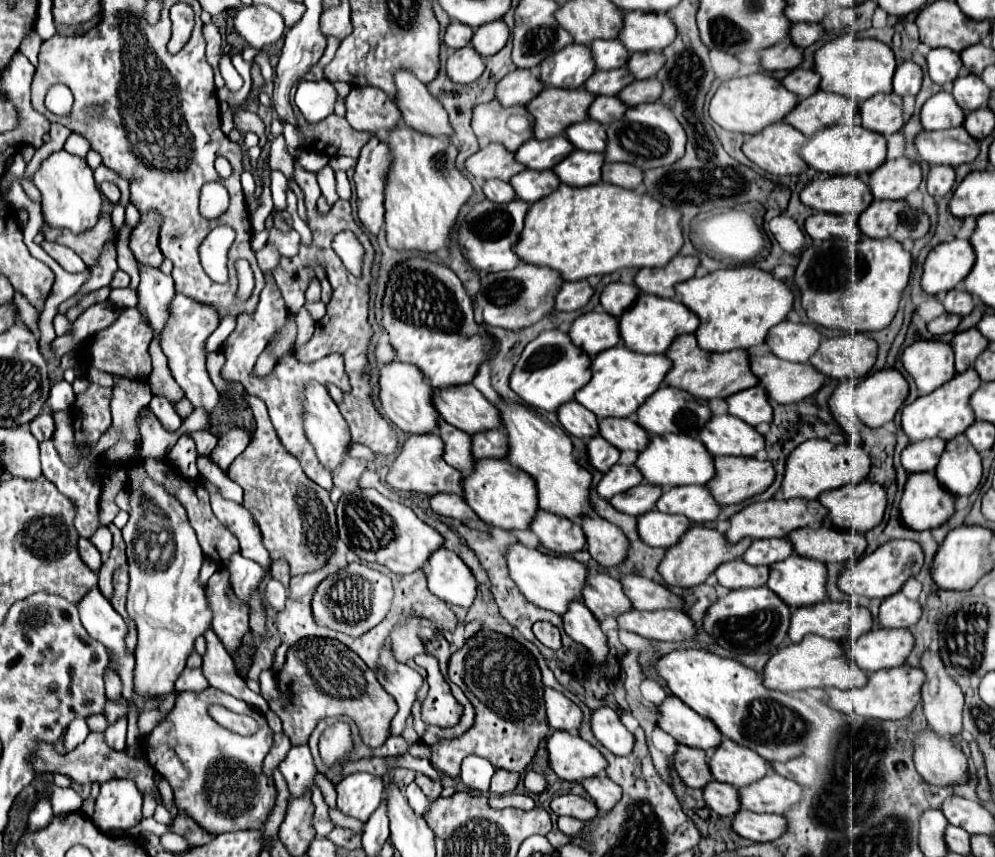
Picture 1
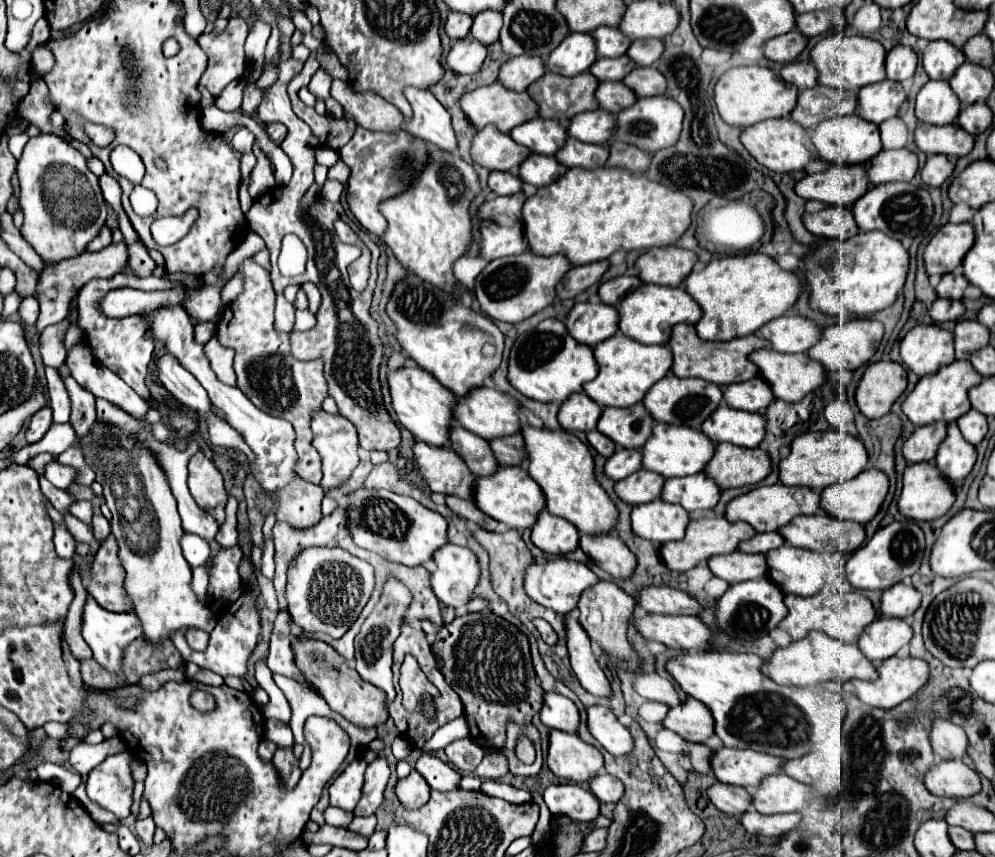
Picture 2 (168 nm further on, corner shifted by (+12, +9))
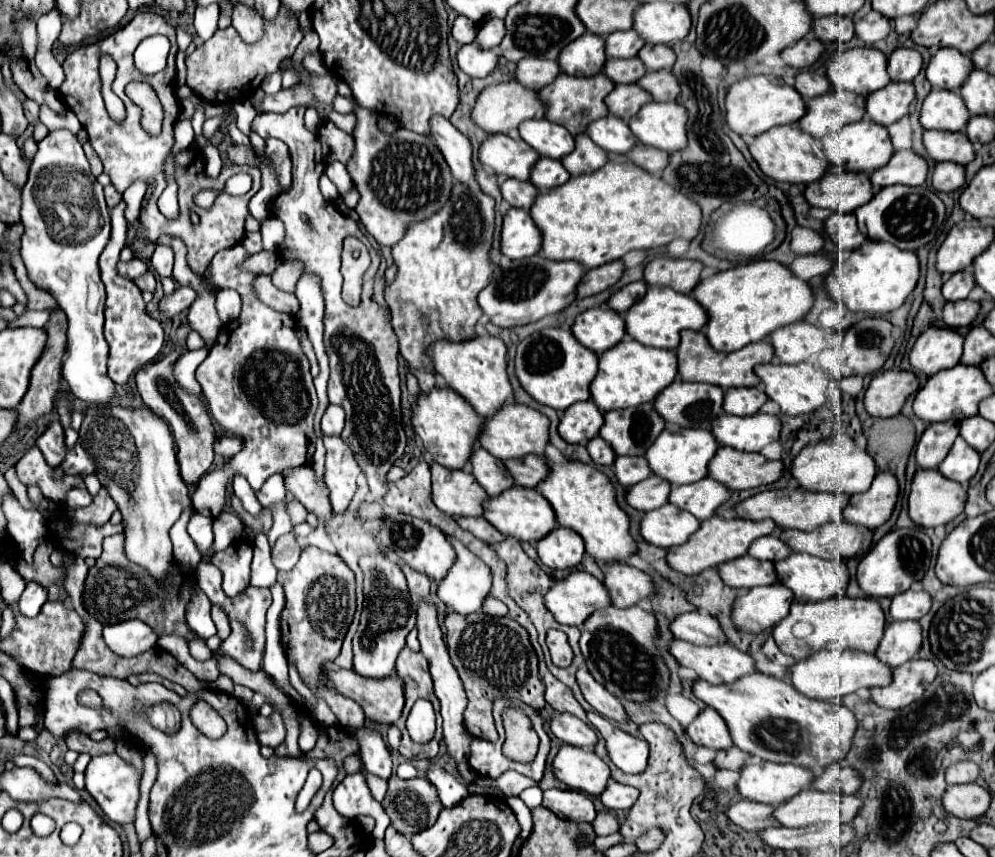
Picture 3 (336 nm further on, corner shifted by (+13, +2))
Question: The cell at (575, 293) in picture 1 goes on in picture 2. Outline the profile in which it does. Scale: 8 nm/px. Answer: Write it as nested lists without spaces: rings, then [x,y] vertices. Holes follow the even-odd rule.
[[[597,261],[591,265],[579,265],[569,269],[563,281],[559,283],[559,289],[557,289],[559,299],[571,299],[583,293],[587,287],[599,283],[599,279],[607,269],[609,269],[609,261]]]

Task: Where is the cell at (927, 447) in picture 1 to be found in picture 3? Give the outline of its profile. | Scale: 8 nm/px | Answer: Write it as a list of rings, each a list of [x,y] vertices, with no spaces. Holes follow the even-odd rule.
[[[946,420],[942,424],[930,424],[916,444],[916,464],[920,468],[938,468],[938,464],[950,452],[958,436],[958,420]]]

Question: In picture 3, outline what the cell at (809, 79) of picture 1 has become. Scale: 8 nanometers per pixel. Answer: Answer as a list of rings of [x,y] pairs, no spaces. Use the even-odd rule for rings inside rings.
[[[798,72],[794,78],[794,88],[800,92],[800,96],[804,100],[820,96],[824,92],[830,90],[830,80],[826,76],[820,74],[812,74],[812,72]]]

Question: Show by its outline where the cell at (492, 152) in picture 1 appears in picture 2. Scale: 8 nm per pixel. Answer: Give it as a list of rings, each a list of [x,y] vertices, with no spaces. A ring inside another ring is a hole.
[[[489,125],[473,137],[471,157],[489,171],[519,171],[519,165],[531,155],[531,149],[519,145],[495,125]]]

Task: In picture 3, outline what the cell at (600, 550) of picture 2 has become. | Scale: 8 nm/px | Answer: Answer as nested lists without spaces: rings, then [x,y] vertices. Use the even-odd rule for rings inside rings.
[[[608,562],[604,572],[604,586],[610,594],[612,606],[628,608],[654,594],[650,576],[642,570],[628,566],[626,562]]]

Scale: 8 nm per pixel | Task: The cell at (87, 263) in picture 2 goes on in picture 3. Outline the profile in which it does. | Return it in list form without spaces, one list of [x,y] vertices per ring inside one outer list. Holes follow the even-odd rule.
[[[132,258],[130,262],[118,262],[116,268],[118,268],[118,274],[120,274],[120,276],[130,278],[130,280],[146,274],[146,270],[148,270],[146,264],[144,264],[142,260],[138,260],[138,258]]]

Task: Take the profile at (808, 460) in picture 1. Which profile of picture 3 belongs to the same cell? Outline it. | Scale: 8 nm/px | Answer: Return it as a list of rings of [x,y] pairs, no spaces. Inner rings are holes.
[[[836,434],[832,438],[826,438],[818,444],[808,444],[798,452],[792,464],[792,476],[798,480],[800,488],[812,490],[812,492],[846,492],[846,494],[858,494],[870,488],[874,476],[876,476],[876,466],[872,456],[868,452],[856,448],[854,440],[846,434]]]

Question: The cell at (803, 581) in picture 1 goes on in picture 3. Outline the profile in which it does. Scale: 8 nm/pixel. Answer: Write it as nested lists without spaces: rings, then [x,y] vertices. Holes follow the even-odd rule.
[[[790,554],[786,560],[774,562],[778,580],[794,592],[796,602],[818,602],[832,596],[844,596],[848,584],[848,568],[842,560],[822,560],[812,554]]]

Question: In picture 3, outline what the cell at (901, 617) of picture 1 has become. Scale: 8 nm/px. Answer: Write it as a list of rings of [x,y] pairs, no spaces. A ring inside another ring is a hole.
[[[906,590],[892,598],[890,616],[894,620],[920,620],[924,614],[928,614],[930,606],[930,594],[924,590]]]

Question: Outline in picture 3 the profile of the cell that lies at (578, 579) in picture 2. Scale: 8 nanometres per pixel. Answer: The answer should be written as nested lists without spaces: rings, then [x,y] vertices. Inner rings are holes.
[[[574,570],[570,576],[552,584],[544,596],[544,604],[560,624],[580,626],[586,616],[606,608],[610,596],[604,584],[592,574]]]

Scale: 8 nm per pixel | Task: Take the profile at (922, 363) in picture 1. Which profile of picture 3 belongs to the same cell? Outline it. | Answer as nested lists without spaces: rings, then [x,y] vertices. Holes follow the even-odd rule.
[[[952,328],[924,330],[910,350],[910,366],[926,376],[934,376],[938,370],[954,368],[962,356],[964,338]]]

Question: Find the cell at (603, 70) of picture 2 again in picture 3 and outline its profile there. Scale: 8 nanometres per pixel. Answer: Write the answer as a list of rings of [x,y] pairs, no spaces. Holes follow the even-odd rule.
[[[610,58],[604,64],[604,76],[610,78],[614,84],[632,84],[640,80],[644,74],[646,68],[638,58],[628,58],[628,60]]]

